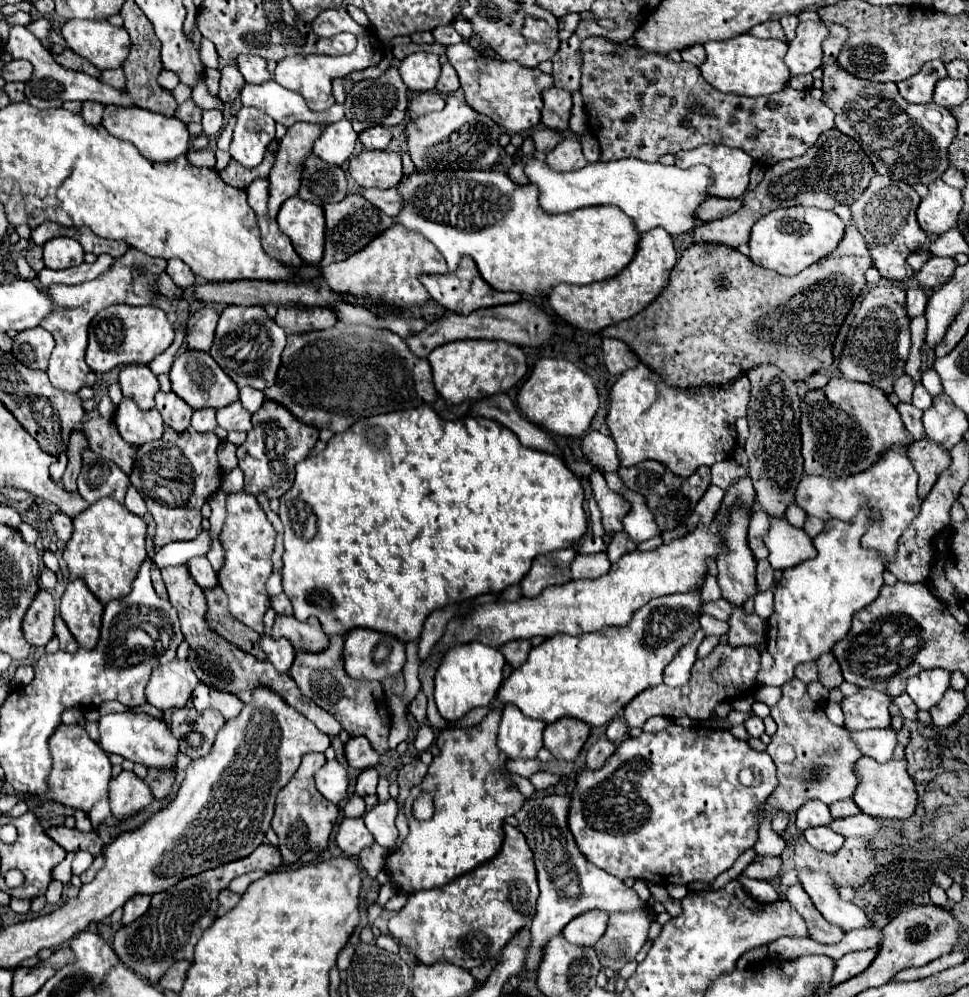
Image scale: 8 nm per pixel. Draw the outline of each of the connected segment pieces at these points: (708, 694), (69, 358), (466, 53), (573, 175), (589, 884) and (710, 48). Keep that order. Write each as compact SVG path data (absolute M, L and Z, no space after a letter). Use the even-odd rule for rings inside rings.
M719 644L707 658L703 660L697 660L695 666L693 666L693 674L687 682L687 686L679 686L679 688L671 688L667 684L659 684L659 686L653 686L653 688L647 688L643 690L641 694L637 694L627 706L625 706L625 718L627 718L627 724L631 728L635 726L643 726L649 718L653 716L667 716L667 718L679 718L679 716L689 716L691 720L709 720L713 714L715 714L715 706L725 700L725 698L733 698L733 696L739 696L743 692L751 692L757 682L757 672L759 672L759 650L753 648L753 646L737 646L733 648L731 644Z
M129 248L121 258L115 260L115 266L107 272L101 274L99 278L75 286L67 284L54 284L49 288L49 296L55 304L53 312L41 322L41 326L53 334L55 338L55 350L49 358L49 380L55 388L67 390L67 392L77 392L83 386L93 386L95 384L95 374L93 370L85 364L85 350L88 346L89 322L93 316L111 306L111 304L129 304L129 306L143 306L149 304L155 294L155 280L157 276L165 270L165 260L163 258L153 258L143 254L141 250Z
M467 41L447 46L445 54L449 64L459 74L467 104L475 112L493 118L507 134L523 134L539 124L543 110L541 92L553 86L551 74L545 74L539 68L521 66L517 62L499 62L491 58L481 58Z
M531 158L525 162L525 174L529 182L539 188L539 204L545 212L561 214L585 206L617 206L635 222L641 234L657 226L665 228L669 234L689 232L695 226L695 210L707 198L707 186L711 182L707 166L681 170L677 166L637 158L595 162L573 172L551 170L547 162Z
M551 794L551 796L533 796L527 798L523 808L515 814L519 820L519 830L523 832L531 852L533 862L537 870L539 880L539 898L537 898L537 914L531 922L531 948L525 958L525 968L535 970L541 962L541 950L547 944L551 936L561 934L561 930L579 914L599 908L605 912L629 912L637 908L645 908L645 904L639 900L639 896L633 892L633 888L627 888L623 880L607 874L605 870L599 870L595 864L587 862L583 858L583 852L579 850L569 826L569 794Z
M741 34L721 42L705 42L707 60L701 66L703 78L717 90L739 96L767 96L779 92L789 82L789 70L783 62L787 44L783 40L759 40L751 34Z

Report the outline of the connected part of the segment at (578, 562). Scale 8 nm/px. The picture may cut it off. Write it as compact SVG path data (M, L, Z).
M605 552L587 554L587 556L577 554L573 564L571 564L571 576L573 578L599 578L599 576L607 574L609 566L611 564L609 564Z

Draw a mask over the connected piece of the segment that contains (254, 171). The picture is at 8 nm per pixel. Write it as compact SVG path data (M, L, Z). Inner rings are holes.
M267 150L263 162L261 162L257 168L245 168L245 166L239 166L235 160L231 160L229 166L227 166L223 172L219 172L219 176L221 176L223 182L227 182L229 186L239 188L239 190L245 190L253 180L257 180L257 178L267 178L267 176L269 176L269 170L273 168L275 156L277 156L277 152Z

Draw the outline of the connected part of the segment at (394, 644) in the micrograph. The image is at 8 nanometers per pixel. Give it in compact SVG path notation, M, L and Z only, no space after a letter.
M355 628L345 636L343 660L345 660L345 670L351 678L383 682L385 678L391 678L401 672L405 664L405 644L391 634L383 634L371 628Z

